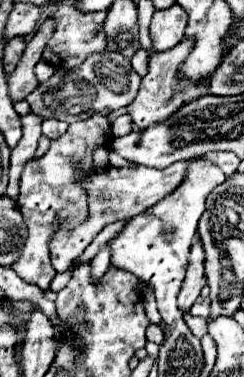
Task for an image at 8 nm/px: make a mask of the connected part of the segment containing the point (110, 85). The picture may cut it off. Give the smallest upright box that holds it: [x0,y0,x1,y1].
[27,50,141,124]

